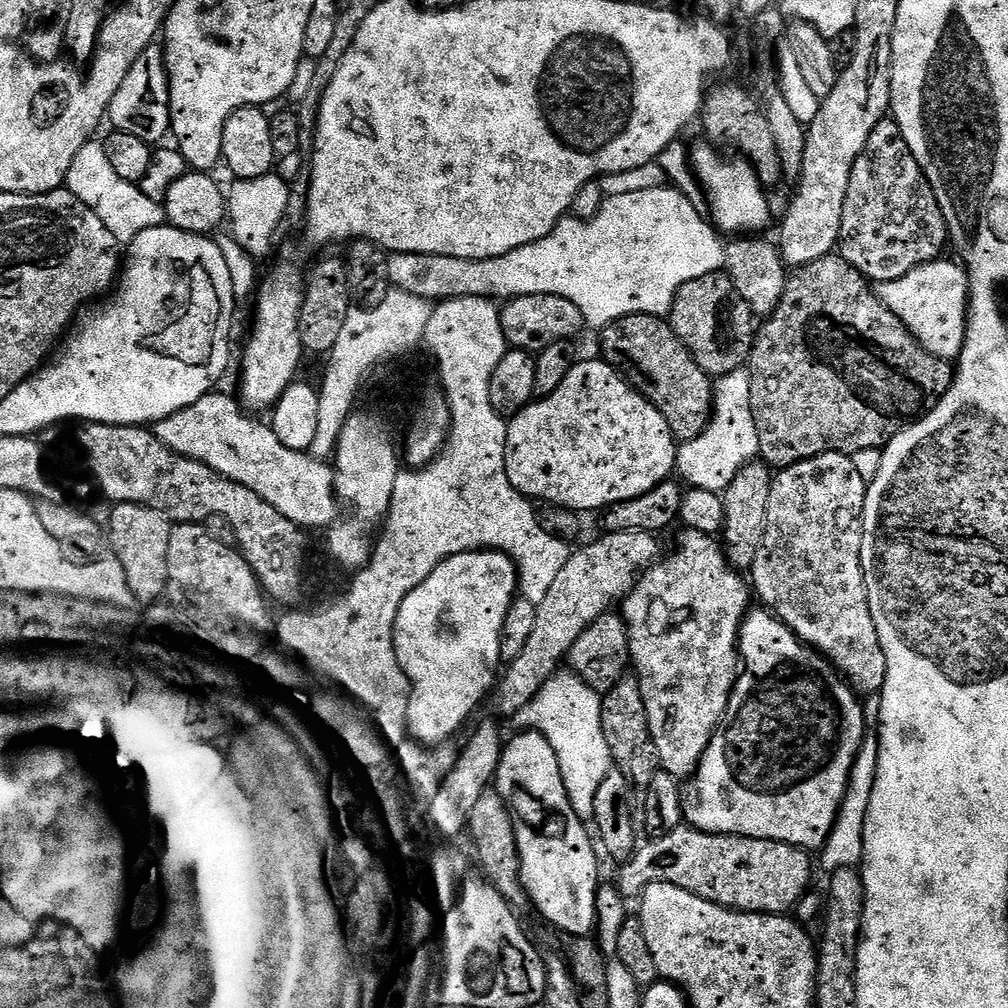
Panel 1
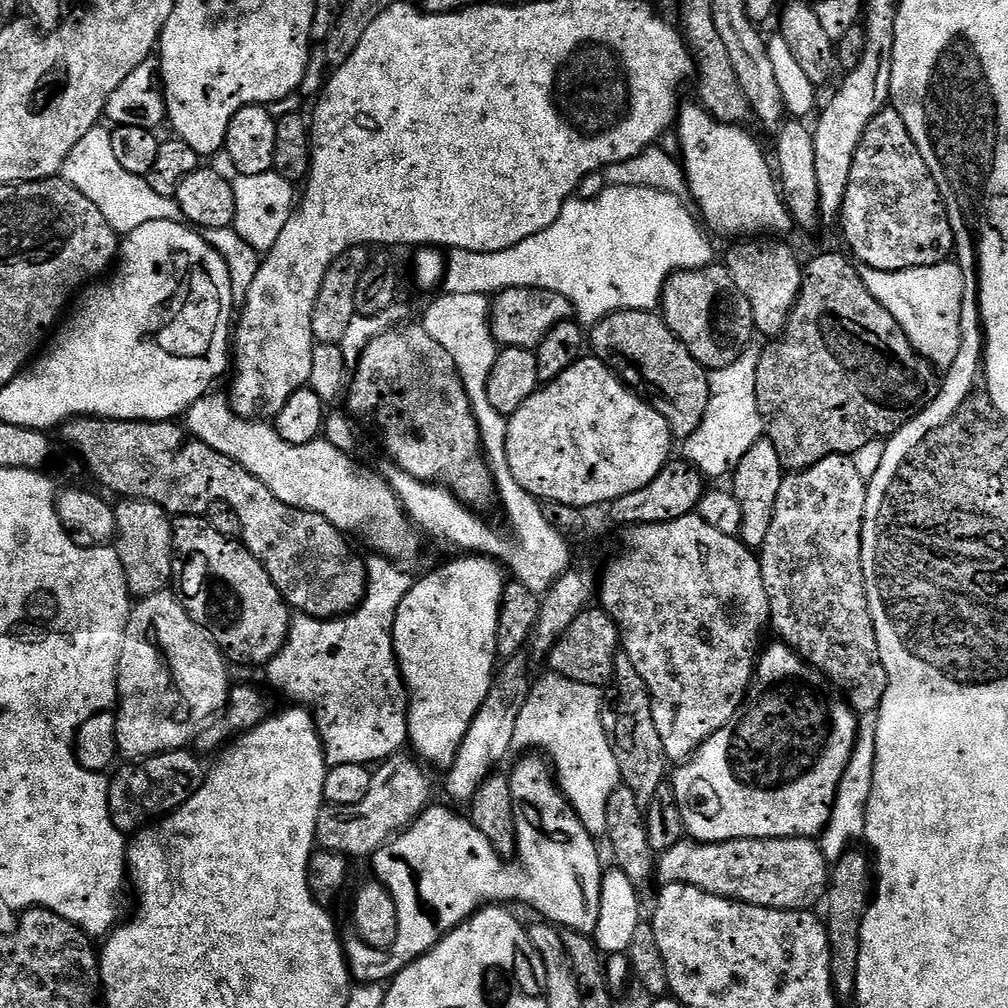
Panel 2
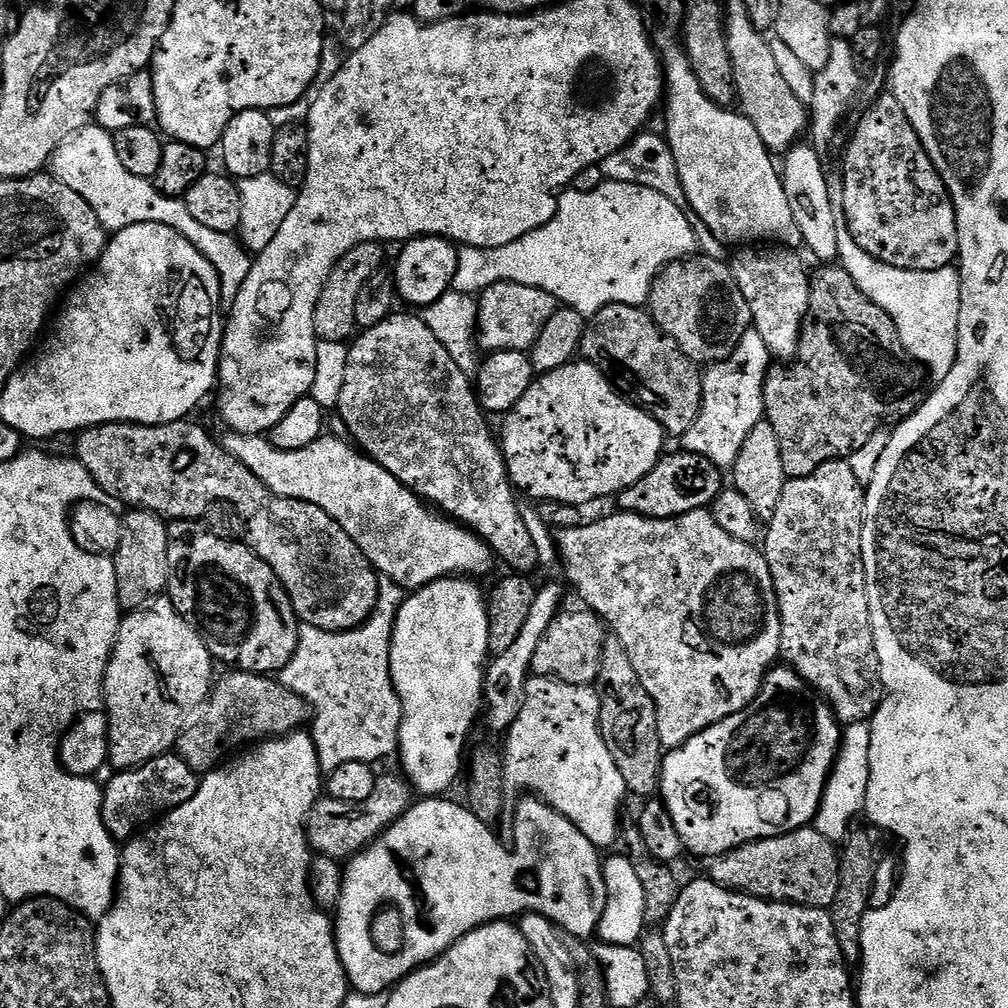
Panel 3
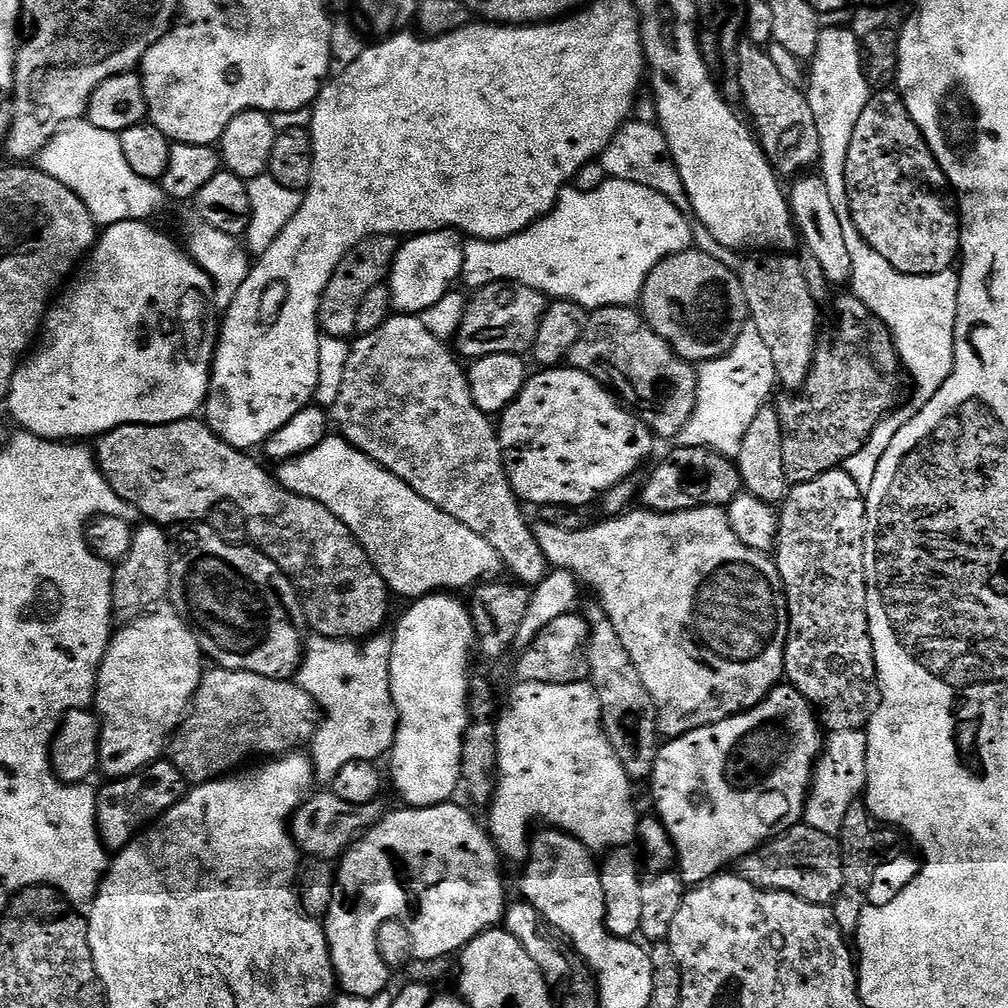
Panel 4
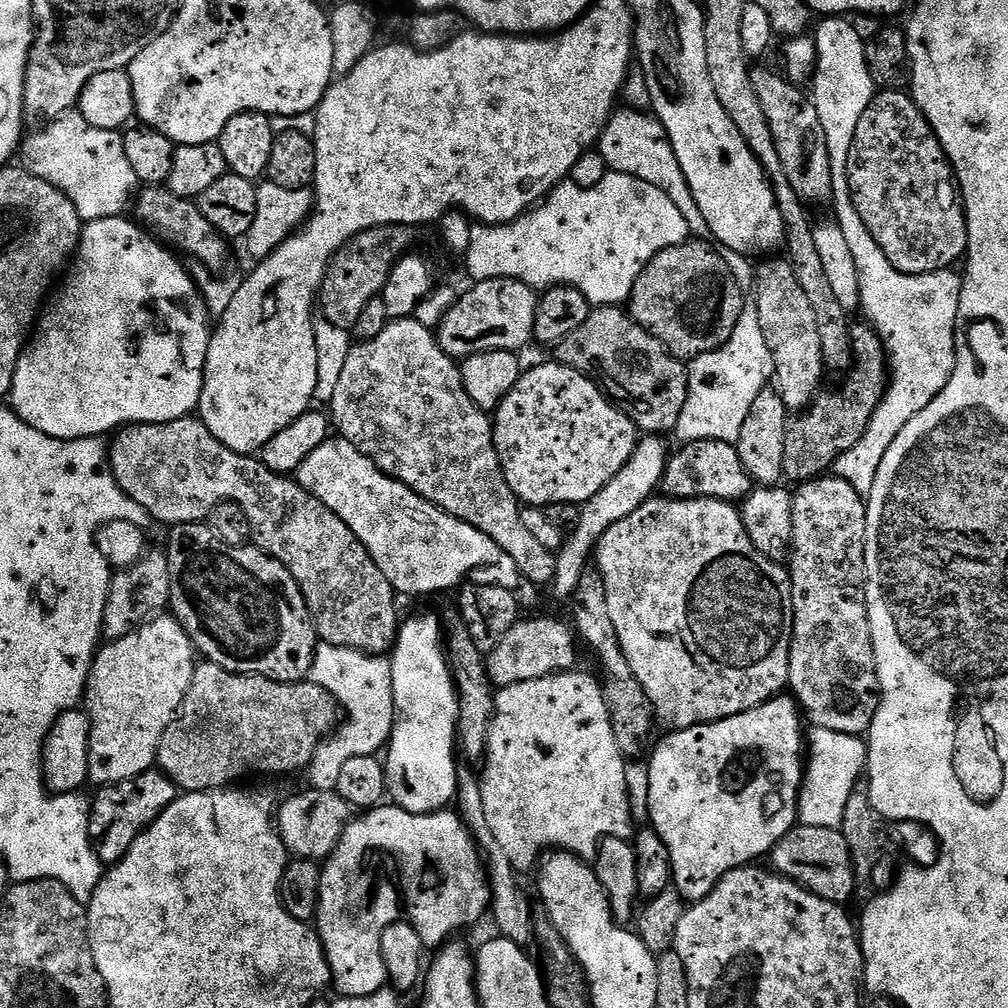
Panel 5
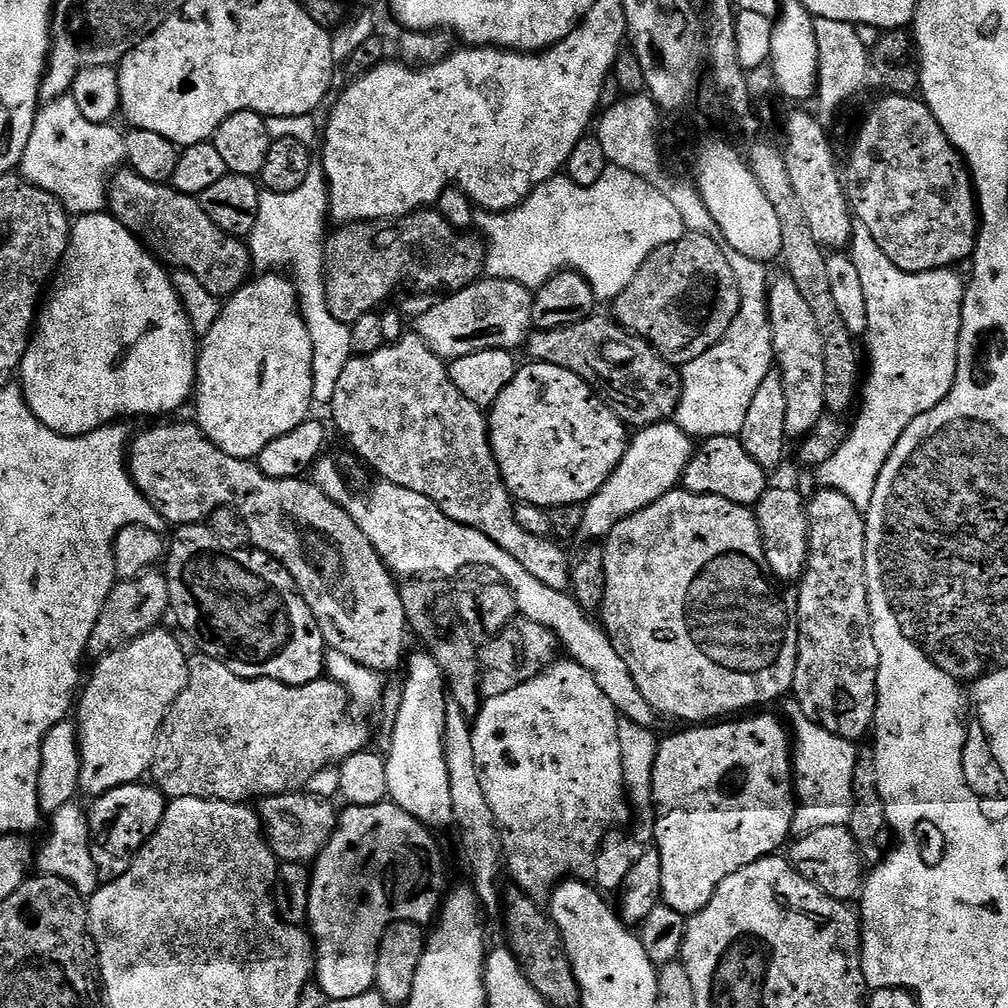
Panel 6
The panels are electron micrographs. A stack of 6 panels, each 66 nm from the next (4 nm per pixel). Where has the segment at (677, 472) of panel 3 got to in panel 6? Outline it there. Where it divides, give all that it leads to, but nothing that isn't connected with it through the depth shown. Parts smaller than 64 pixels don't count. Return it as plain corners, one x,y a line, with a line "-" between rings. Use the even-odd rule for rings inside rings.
709,436
701,444
704,445
701,448
699,445
693,451
684,471
683,491
696,495
717,495
718,498
745,506
759,504
770,487
769,473
758,466
750,454
746,454
740,439
734,436

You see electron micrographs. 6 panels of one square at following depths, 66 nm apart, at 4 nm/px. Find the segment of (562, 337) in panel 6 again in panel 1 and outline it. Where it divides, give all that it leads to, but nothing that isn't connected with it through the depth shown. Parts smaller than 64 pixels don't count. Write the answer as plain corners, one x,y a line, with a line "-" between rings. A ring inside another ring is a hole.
634,314
613,324
607,324
599,333
603,359
624,373
635,387
639,388
653,404
657,405
670,422
677,441
683,442
698,438
712,421
714,409
714,380
706,369
696,361
692,351
684,345
667,319
646,314

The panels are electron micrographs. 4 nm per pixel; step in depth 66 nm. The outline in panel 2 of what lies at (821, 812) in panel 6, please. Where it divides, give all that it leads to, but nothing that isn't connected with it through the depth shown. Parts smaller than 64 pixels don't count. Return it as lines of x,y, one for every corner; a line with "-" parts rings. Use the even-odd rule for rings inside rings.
862,712
858,716
856,729
856,745
852,750
852,757
846,766
846,774
842,774
842,782
838,786
836,801
830,814
830,822
818,837
822,854
835,862
844,857
845,852
853,847
857,839
863,837
866,826
866,810
870,802
870,790
874,782
874,762
876,761
876,712

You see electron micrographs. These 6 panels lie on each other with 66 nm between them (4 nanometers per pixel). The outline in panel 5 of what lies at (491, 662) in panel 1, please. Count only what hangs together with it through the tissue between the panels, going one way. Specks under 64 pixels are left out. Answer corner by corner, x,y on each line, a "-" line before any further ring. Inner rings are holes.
412,616
405,624
403,621
390,653
390,704
396,707
396,725
393,728
391,725
390,739
386,744
388,792
396,807
414,814
443,812
451,805
448,803
456,800
456,723
460,711
456,686
448,668
442,620
436,616

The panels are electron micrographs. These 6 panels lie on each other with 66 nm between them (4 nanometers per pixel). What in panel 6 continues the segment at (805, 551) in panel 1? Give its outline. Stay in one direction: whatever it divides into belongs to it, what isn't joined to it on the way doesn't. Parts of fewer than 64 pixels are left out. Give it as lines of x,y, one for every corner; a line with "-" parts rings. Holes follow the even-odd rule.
820,490
815,493
807,501
806,515
808,518
808,563
804,570
804,575
798,581
800,587
800,596
795,597
796,613
798,614
798,622
800,623
800,637
798,638
798,662
794,670
794,682
792,683
791,695
794,697
795,703
803,708
806,718
810,718
810,722
814,722
818,726
822,726
826,730
830,730
830,734
834,734
843,740
850,740
853,742
860,742
864,735
871,733
874,728
874,721
876,719
876,687
878,686
878,670
880,669
880,659
878,658
878,646
874,646
874,630
872,629
872,615
870,614
870,606
868,605
868,583
866,582
866,530
864,529
864,521
866,519
865,513
858,510
858,506
854,506
854,502
850,502
850,498
846,498
846,494
841,492
830,492
827,490

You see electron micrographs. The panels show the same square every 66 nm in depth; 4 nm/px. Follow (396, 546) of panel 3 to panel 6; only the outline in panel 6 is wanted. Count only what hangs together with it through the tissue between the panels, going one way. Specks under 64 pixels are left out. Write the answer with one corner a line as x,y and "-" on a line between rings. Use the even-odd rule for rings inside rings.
321,458
316,461
310,472
311,479
327,494
334,503
345,508
354,518
358,530
370,538
370,546
382,558
388,571
400,578
453,578
463,568
477,564
480,568
493,568
499,579
507,584
516,599
517,613
530,622
538,622
538,626
546,626
556,636
559,647
564,648
567,655
578,666
585,668
602,686
602,694
610,698
617,713
623,719
641,724
643,728
652,728
657,713
650,702
642,696
627,669
626,662
618,656
617,650
608,640
608,634
599,623
596,624
591,615
580,609
576,599
568,592
550,590
550,586
542,586
538,578
533,578
528,571
514,562
502,546
490,542
486,534
474,530
465,524
454,522
430,498
422,498
422,494
414,494
414,490
406,490
397,484
376,482
365,496
352,496
340,468
332,460

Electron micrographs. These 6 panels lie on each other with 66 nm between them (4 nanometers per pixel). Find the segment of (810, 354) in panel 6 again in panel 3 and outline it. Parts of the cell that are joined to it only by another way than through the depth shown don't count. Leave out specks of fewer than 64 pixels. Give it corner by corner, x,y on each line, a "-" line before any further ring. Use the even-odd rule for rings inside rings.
744,246
737,252
740,253
730,260
730,267
746,306
750,306
752,328
762,334
773,361
795,361
810,300
810,272
804,269
801,253
783,246

